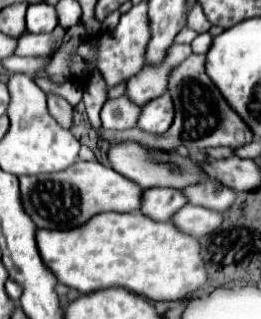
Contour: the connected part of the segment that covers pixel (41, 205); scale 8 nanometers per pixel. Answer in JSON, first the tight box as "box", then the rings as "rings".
{"box":[19,161,143,229],"rings":[[[77,161],[63,173],[19,177],[21,201],[39,229],[75,229],[105,211],[131,213],[141,209],[143,189],[99,161]]]}

